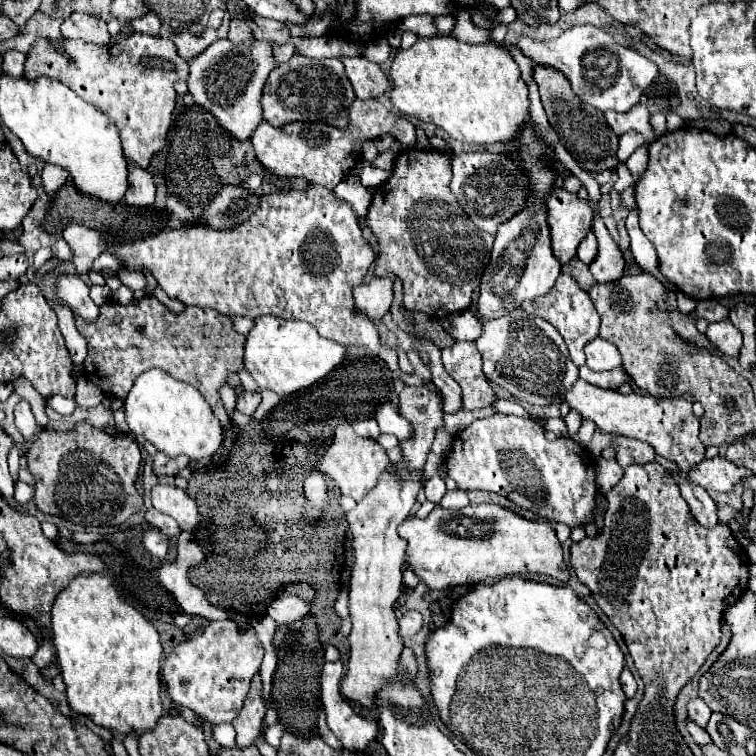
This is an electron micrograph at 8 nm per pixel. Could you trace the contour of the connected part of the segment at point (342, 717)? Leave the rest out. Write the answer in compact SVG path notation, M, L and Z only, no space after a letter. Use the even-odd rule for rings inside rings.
M326 663L320 675L320 701L326 709L328 727L336 735L336 739L348 751L364 751L366 745L376 737L378 725L370 719L354 713L350 703L340 693L342 679L342 663Z

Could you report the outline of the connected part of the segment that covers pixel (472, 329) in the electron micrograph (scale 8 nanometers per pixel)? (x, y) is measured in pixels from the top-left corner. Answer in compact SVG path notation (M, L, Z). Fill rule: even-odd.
M462 311L462 313L454 313L450 315L450 329L448 335L454 341L474 341L480 333L480 325L478 319L472 317L470 311Z

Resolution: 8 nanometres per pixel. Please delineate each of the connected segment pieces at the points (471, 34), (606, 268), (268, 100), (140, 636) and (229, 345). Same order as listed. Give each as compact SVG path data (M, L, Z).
M464 9L456 13L456 27L448 35L456 37L460 41L468 41L468 43L488 43L490 41L488 31L470 23L470 13Z
M596 217L593 222L592 231L598 237L598 255L596 259L590 263L590 273L594 275L594 279L598 283L614 283L622 277L624 273L624 257L620 247L612 241L608 229L604 227L602 219Z
M294 55L288 63L270 71L262 89L264 119L274 127L282 127L292 121L322 121L328 125L346 127L352 101L354 91L340 59L310 59L304 55Z
M82 575L52 605L54 647L74 715L86 715L114 733L146 733L162 717L158 631L120 599L110 577Z
M146 295L128 305L108 299L100 305L98 321L84 321L78 315L74 315L74 321L78 331L88 341L84 373L104 393L112 393L116 399L124 401L128 389L136 381L136 375L152 367L160 367L180 381L194 385L210 403L222 427L230 427L230 419L218 391L226 385L226 379L232 373L244 369L246 337L234 331L228 315L200 307L184 307L182 313L174 313L156 297Z

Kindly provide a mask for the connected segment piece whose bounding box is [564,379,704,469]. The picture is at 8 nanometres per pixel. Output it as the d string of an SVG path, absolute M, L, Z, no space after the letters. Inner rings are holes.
M578 379L564 395L564 401L570 405L570 409L578 411L582 419L592 419L600 431L646 441L658 455L674 461L680 465L680 469L688 469L690 465L696 465L696 461L704 459L704 445L698 439L700 423L692 413L692 399L658 399L636 393L622 395L618 391L600 389Z

